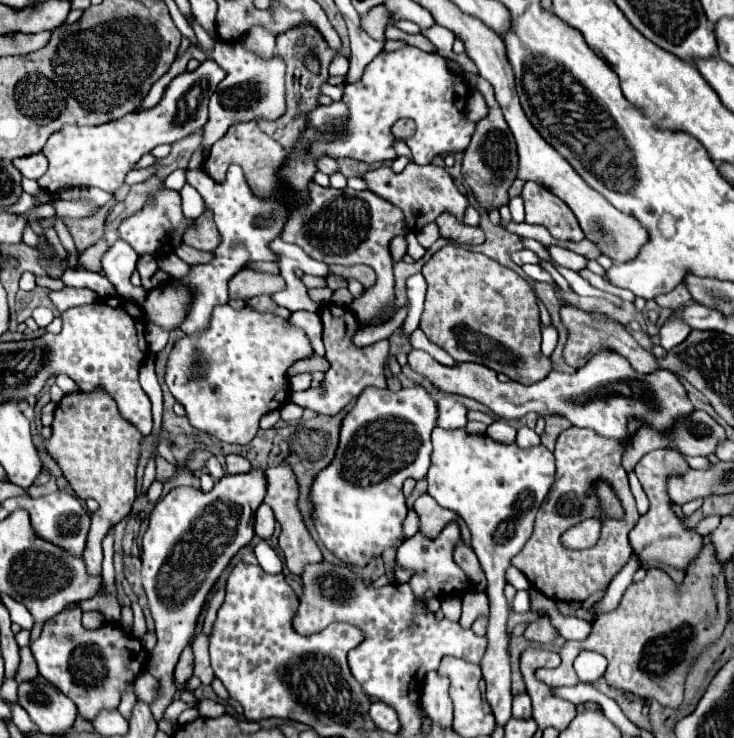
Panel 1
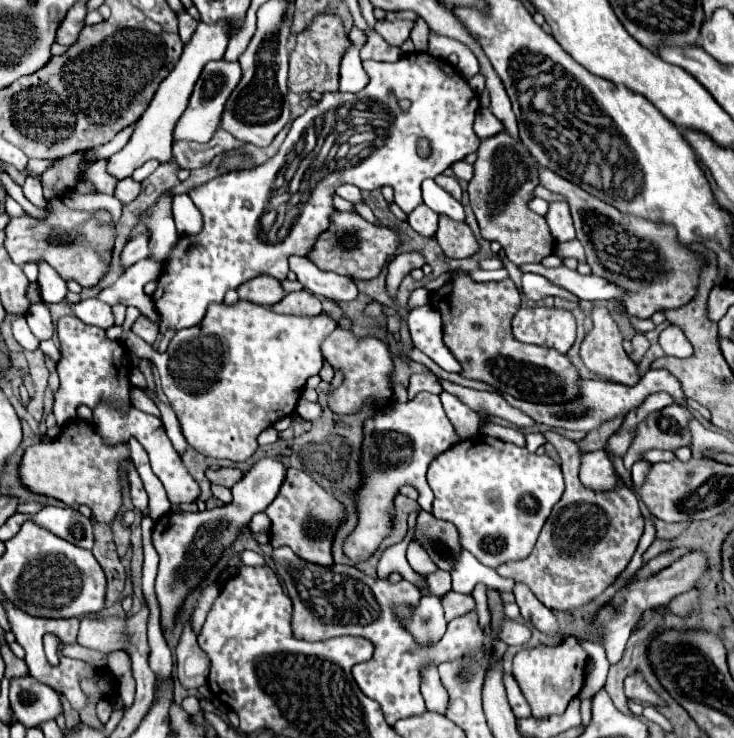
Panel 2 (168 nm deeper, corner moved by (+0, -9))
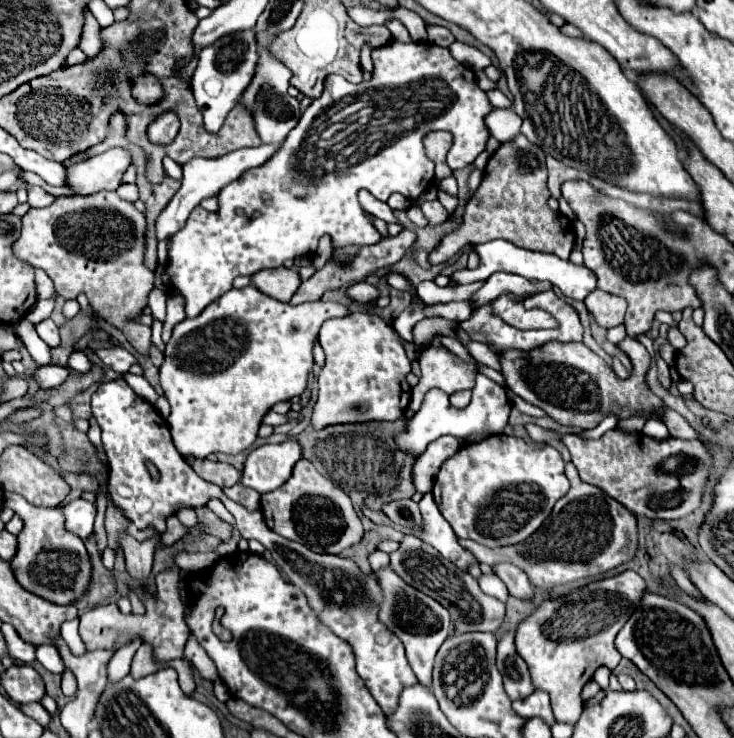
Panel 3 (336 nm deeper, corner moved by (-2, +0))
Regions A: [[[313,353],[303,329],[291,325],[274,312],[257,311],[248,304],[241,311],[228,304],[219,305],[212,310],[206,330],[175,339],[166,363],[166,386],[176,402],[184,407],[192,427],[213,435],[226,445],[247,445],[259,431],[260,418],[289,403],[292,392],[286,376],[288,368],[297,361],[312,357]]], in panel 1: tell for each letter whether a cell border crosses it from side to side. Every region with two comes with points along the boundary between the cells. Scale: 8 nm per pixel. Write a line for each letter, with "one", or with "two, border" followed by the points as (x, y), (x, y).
A: one

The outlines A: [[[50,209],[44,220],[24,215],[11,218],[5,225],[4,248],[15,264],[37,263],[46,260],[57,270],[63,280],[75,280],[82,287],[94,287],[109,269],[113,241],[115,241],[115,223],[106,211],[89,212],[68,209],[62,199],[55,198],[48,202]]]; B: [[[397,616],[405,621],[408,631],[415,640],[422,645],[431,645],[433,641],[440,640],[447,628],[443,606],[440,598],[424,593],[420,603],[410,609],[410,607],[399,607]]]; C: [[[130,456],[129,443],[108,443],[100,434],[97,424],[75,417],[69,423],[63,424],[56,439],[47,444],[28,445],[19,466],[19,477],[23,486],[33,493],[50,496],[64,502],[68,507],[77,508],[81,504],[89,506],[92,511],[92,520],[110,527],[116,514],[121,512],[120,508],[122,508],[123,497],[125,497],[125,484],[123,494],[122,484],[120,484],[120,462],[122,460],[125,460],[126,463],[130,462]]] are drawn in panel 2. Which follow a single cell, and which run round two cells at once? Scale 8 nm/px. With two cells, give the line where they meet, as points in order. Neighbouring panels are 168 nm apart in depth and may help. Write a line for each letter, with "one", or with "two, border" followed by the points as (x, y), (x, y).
A: one
B: one
C: one

